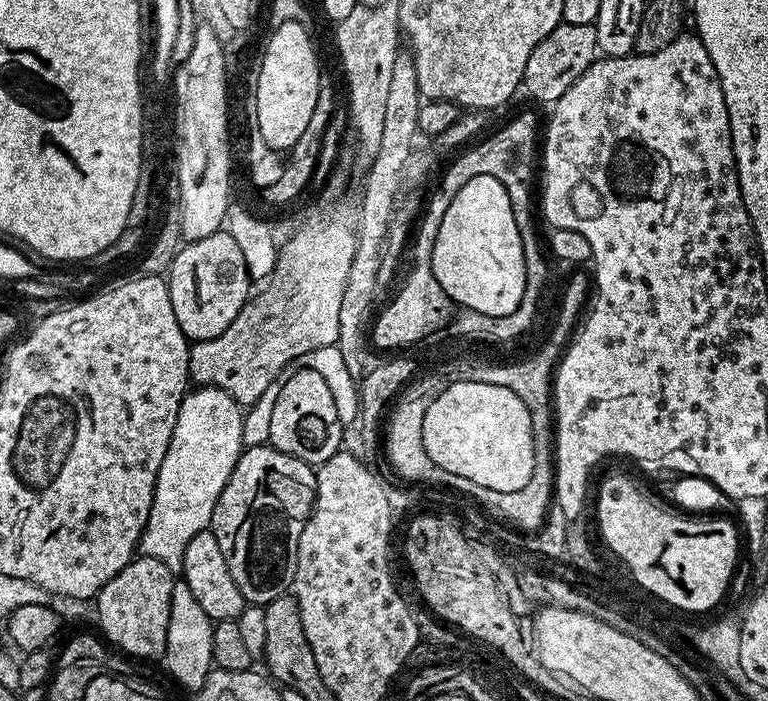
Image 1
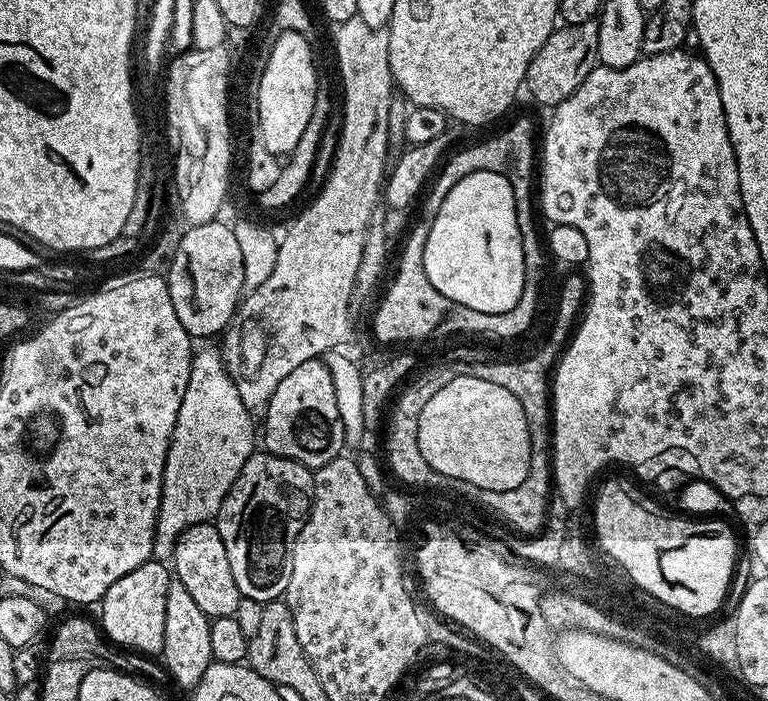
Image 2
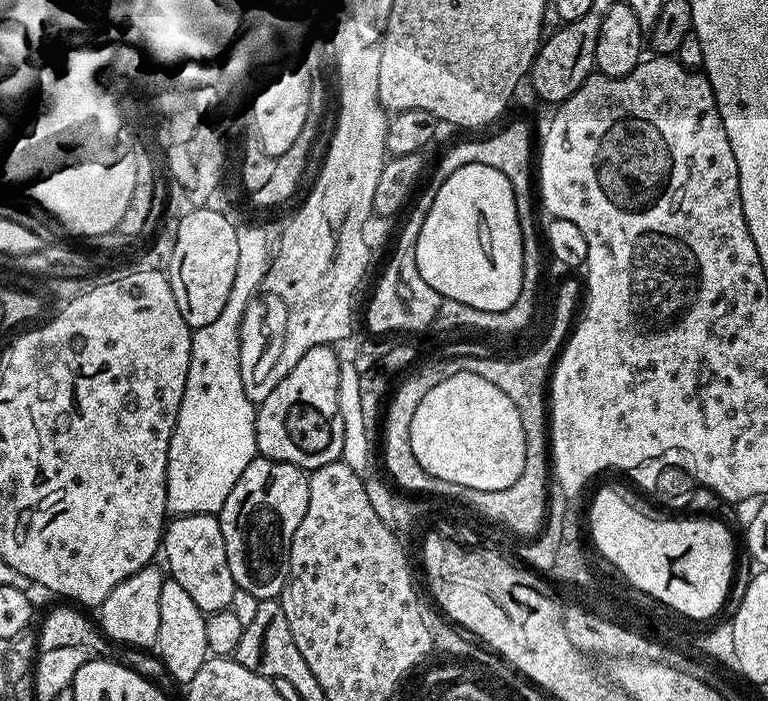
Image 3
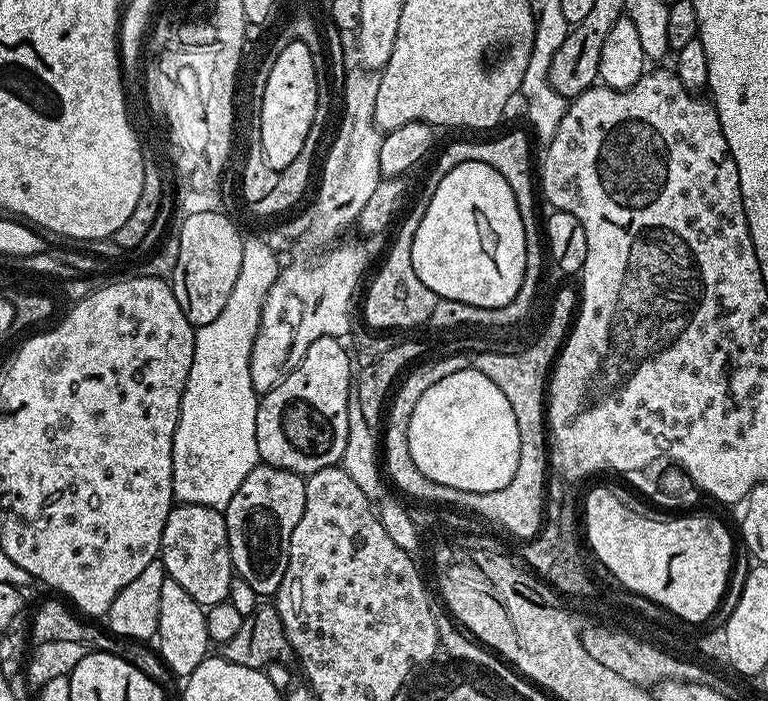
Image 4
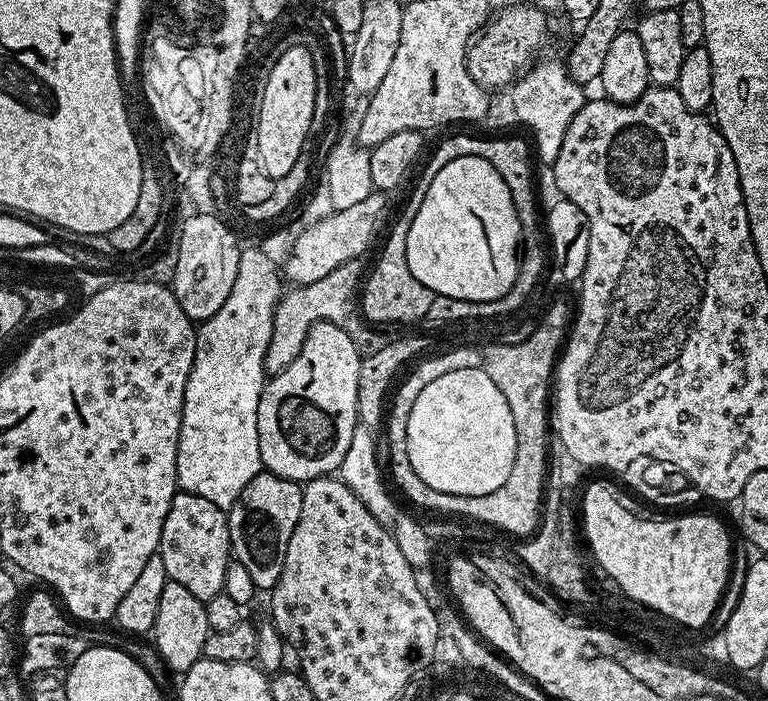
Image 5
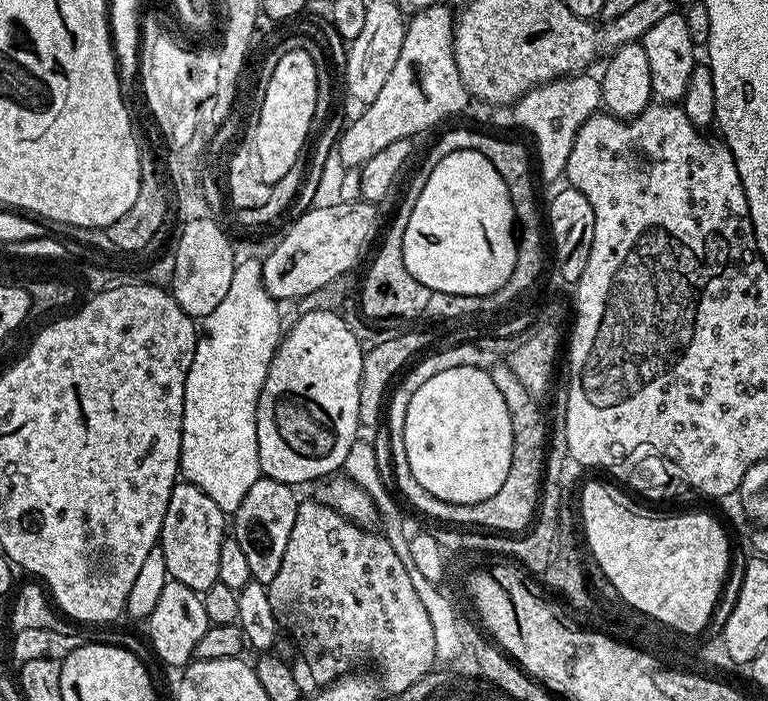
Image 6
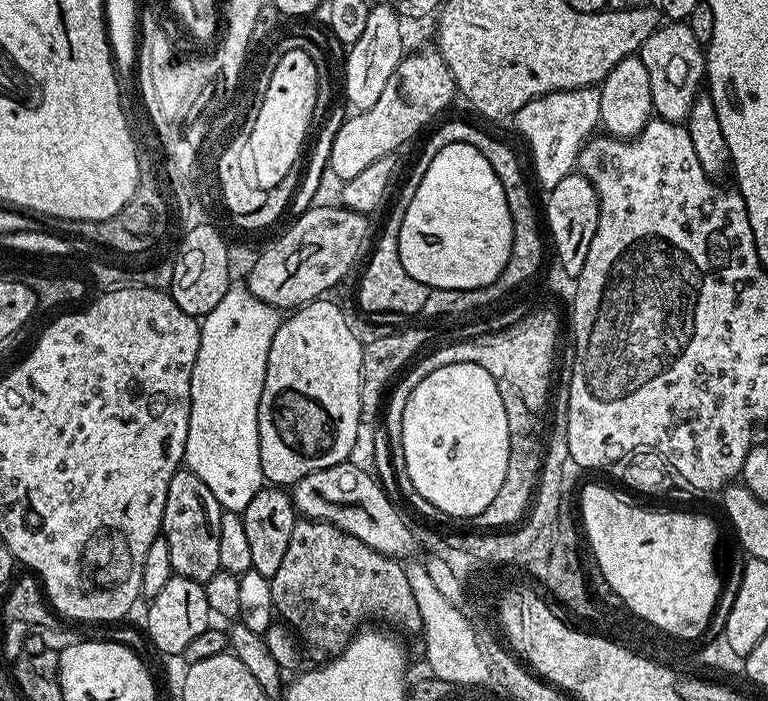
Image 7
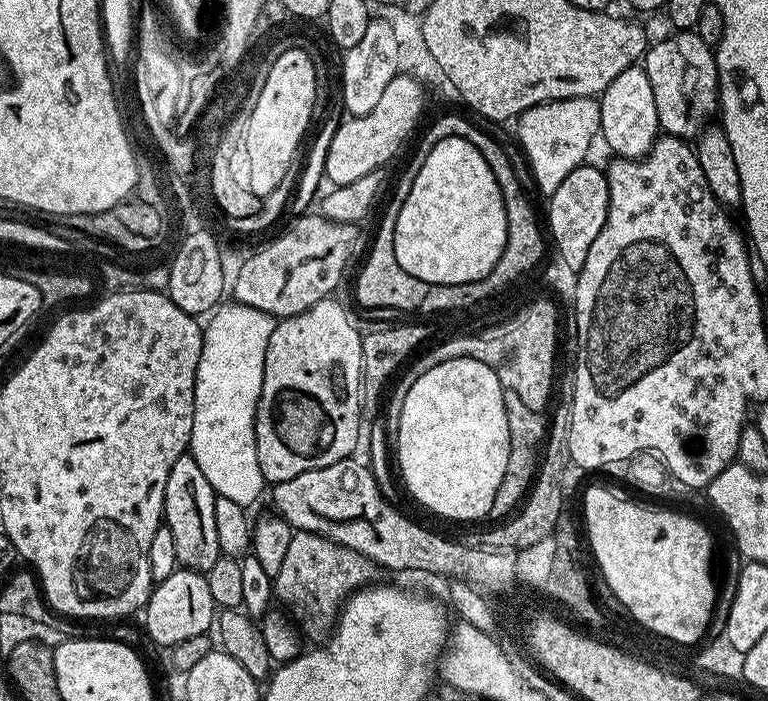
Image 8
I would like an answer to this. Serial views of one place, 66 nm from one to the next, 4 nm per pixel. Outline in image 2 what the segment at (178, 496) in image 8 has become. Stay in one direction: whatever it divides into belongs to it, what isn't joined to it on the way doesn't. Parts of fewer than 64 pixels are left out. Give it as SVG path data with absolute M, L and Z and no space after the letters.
M198 523L188 527L178 537L171 555L175 579L182 582L209 621L235 616L242 599L238 582L230 571L230 558L226 558L226 546L222 546L222 534L218 534L215 523Z

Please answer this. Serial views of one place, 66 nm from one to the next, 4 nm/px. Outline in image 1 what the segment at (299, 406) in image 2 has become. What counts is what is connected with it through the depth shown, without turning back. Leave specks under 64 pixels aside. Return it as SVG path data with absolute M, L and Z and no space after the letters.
M301 367L292 377L284 380L270 419L269 441L274 448L306 464L319 466L341 451L341 440L345 433L346 428L339 422L330 387L326 386L322 375L310 368Z

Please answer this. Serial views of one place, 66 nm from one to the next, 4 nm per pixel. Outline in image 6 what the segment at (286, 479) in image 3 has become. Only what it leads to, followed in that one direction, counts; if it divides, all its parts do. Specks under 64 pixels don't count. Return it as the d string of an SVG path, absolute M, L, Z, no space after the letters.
M261 476L250 486L242 506L234 513L236 528L234 534L246 553L246 563L250 565L253 581L260 586L274 582L282 567L282 554L286 554L286 542L290 542L290 530L294 530L294 518L298 503L297 489L291 484L283 484L276 479Z

